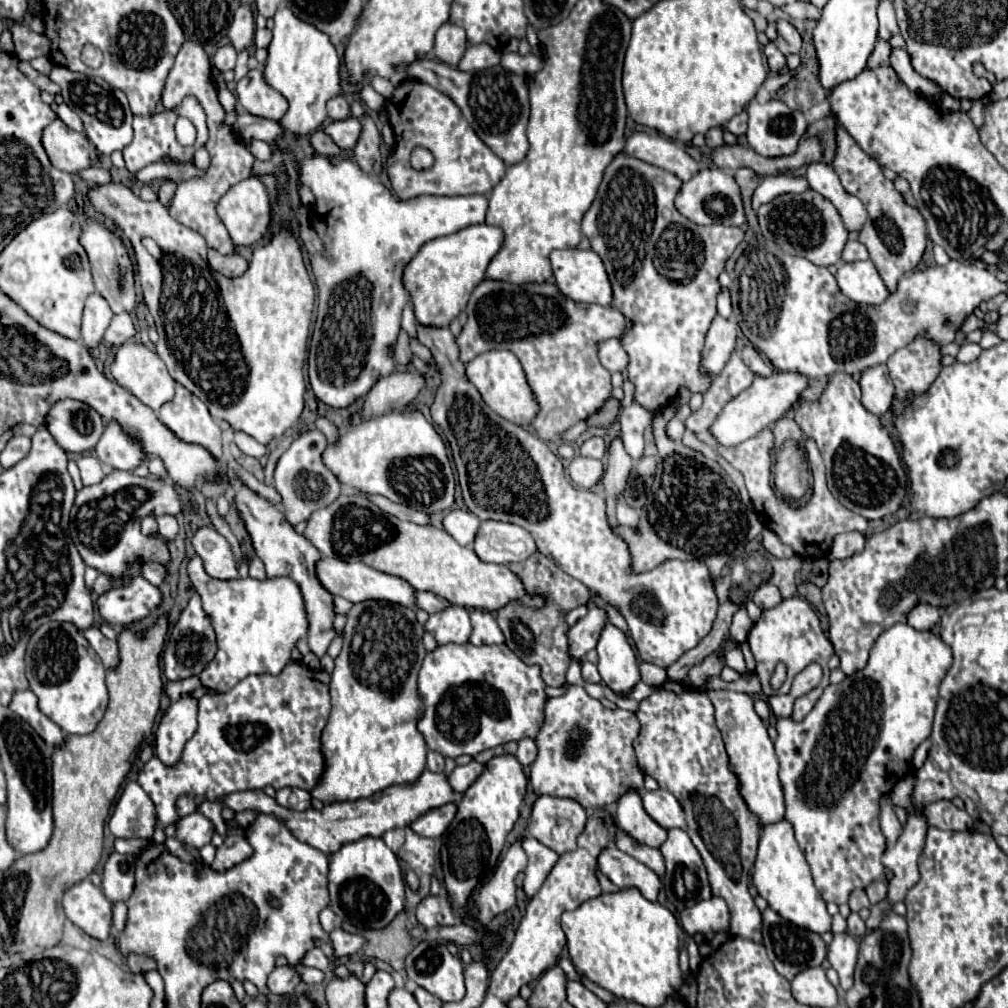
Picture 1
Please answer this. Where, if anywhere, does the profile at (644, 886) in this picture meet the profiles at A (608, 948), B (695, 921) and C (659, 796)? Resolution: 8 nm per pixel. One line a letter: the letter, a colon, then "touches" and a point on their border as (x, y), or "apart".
A: touches (641, 893)
B: apart
C: apart

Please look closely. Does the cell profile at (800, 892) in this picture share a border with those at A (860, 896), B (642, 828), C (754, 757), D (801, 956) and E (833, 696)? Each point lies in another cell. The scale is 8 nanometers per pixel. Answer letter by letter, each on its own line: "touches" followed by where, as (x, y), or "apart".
A: apart
B: apart
C: touches (773, 822)
D: touches (792, 922)
E: touches (805, 859)

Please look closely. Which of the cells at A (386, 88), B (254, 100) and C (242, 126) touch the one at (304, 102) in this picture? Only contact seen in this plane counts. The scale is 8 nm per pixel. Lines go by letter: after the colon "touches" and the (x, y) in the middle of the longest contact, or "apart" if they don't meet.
A: touches (377, 92)
B: touches (278, 92)
C: touches (282, 126)

